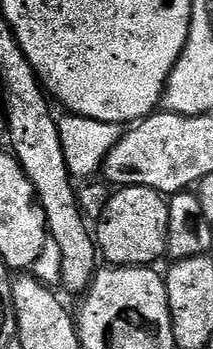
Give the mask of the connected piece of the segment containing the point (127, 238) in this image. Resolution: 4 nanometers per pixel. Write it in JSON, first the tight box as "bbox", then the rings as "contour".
{"bbox":[95,187,169,266],"contour":[[[147,187],[118,188],[110,196],[102,213],[101,221],[95,234],[97,247],[102,258],[110,266],[144,265],[152,266],[167,253],[167,219],[169,203],[162,194]]]}

